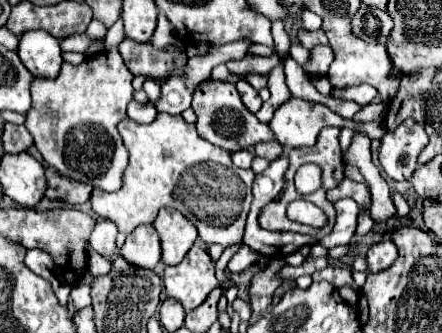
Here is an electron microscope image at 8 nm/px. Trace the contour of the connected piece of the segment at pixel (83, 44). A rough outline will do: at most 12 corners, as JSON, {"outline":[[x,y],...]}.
{"outline":[[69,35],[61,39],[63,51],[87,53],[87,35]]}

